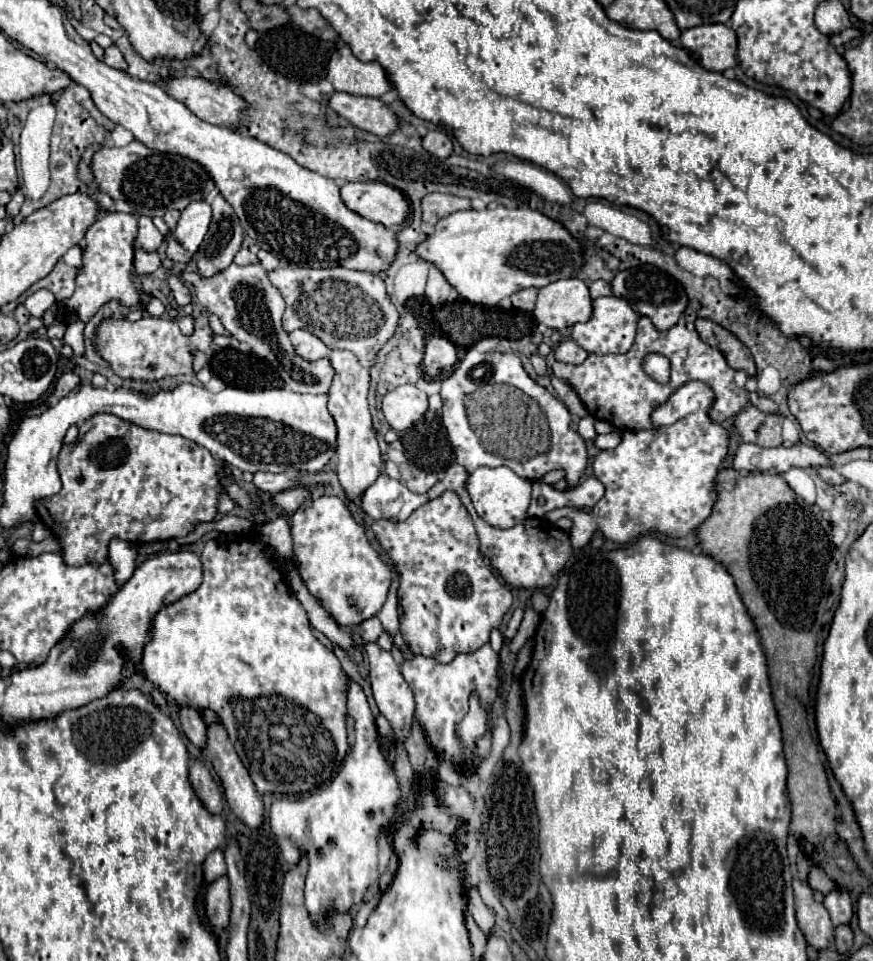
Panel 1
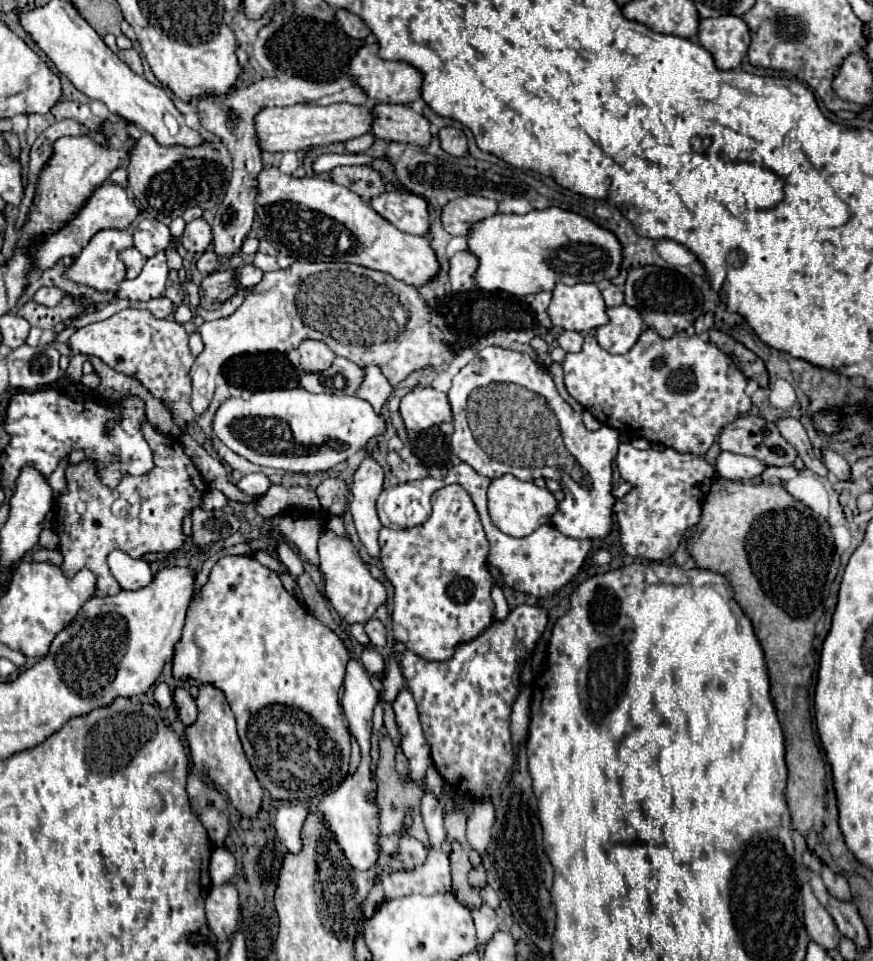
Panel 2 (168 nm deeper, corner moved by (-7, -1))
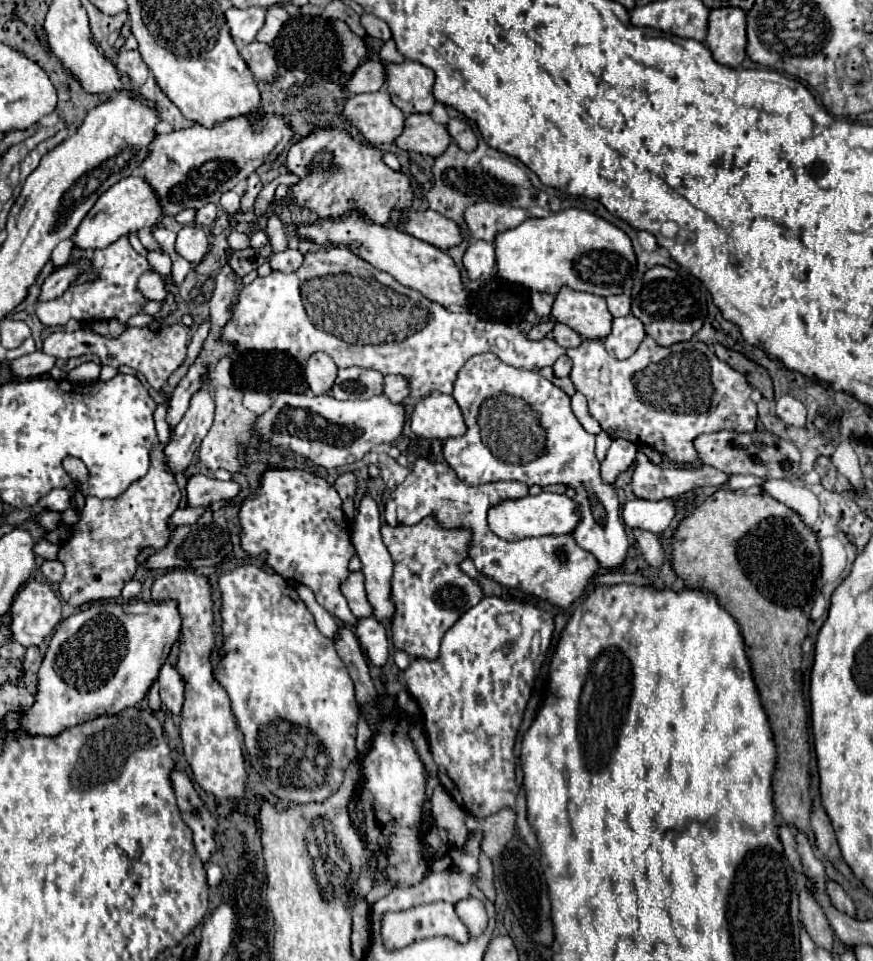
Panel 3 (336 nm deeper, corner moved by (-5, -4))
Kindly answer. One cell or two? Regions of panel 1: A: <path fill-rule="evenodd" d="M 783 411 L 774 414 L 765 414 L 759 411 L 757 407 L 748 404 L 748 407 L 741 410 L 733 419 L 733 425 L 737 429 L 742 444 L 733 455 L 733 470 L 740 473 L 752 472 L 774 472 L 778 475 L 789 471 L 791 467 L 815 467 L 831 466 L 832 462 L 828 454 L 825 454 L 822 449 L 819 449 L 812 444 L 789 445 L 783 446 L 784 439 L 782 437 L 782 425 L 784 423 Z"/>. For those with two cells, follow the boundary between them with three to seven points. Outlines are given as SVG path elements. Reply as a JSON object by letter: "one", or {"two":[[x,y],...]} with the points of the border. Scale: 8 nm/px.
{"A":{"two":[[742,443],[751,442],[765,447],[782,446]]}}

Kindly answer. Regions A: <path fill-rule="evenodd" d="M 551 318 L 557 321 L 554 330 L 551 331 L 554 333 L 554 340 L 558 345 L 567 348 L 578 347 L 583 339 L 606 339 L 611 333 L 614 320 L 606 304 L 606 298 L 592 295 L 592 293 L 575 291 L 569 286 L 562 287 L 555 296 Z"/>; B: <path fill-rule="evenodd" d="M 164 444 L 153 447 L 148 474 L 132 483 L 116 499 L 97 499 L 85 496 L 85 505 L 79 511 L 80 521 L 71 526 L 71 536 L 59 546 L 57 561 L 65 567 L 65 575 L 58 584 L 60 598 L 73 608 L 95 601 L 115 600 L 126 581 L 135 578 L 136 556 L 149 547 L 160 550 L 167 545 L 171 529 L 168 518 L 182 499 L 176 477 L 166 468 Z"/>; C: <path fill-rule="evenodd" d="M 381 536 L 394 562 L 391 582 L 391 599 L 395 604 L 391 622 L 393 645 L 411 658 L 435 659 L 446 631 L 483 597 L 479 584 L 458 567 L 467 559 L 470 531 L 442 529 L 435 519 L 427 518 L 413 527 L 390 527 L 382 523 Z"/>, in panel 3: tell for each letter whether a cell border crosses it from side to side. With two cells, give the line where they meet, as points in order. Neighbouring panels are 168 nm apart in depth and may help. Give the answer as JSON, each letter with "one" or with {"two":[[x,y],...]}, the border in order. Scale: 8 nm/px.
{"A":{"two":[[557,323],[563,322],[567,324],[583,338]]},"B":"one","C":"one"}

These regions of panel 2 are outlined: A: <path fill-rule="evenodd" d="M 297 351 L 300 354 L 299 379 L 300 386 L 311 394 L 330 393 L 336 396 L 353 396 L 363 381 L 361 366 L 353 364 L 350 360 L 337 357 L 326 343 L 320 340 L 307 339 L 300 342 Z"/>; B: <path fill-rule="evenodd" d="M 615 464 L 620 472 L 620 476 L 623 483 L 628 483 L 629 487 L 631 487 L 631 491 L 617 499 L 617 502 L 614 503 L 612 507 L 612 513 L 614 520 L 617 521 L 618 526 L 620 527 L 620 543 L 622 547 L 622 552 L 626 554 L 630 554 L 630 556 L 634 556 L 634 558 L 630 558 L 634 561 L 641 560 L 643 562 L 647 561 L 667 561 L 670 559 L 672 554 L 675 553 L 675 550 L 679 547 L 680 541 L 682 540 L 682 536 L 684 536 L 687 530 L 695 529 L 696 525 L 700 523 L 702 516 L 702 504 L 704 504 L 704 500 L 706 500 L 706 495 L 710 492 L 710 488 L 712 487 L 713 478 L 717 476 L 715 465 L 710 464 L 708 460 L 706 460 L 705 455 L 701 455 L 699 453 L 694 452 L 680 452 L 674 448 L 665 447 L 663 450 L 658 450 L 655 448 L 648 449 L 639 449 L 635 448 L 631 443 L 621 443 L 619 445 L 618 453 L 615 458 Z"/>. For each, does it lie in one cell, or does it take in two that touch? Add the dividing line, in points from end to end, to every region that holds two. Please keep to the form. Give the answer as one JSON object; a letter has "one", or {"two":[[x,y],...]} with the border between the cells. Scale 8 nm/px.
{"A":{"two":[[337,357],[328,367],[320,371],[300,371]]},"B":"one"}

